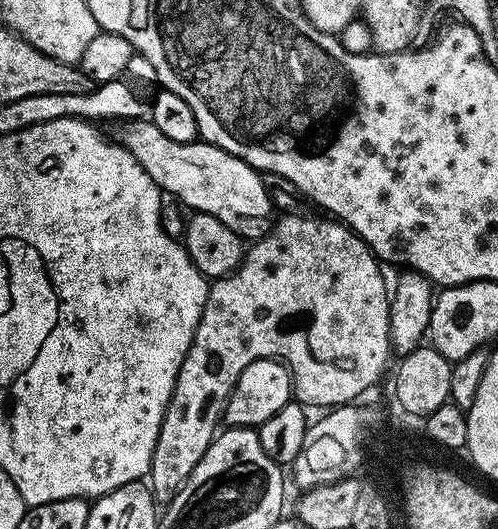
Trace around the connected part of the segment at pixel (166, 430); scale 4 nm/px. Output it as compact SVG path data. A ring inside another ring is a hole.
M284 217L281 221L279 218L268 230L266 236L253 240L247 246L245 255L240 260L240 266L233 273L228 274L227 277L213 280L209 284L208 298L204 304L192 346L190 351L186 351L186 359L178 371L178 379L174 383L172 398L168 404L166 415L162 419L162 427L158 431L158 443L154 447L150 488L152 496L156 498L157 502L167 503L172 501L177 491L186 483L190 471L194 471L194 467L198 467L198 459L202 459L202 455L210 447L212 438L221 428L224 408L238 375L259 357L279 359L287 365L288 371L292 375L292 392L295 400L305 407L311 407L311 405L324 405L323 407L346 405L360 399L356 397L362 396L371 385L379 383L380 376L383 375L384 368L388 365L388 355L390 356L393 352L391 339L388 337L390 289L388 285L387 287L384 286L384 273L380 270L382 268L381 262L373 253L372 248L354 230L335 219L320 217Z

